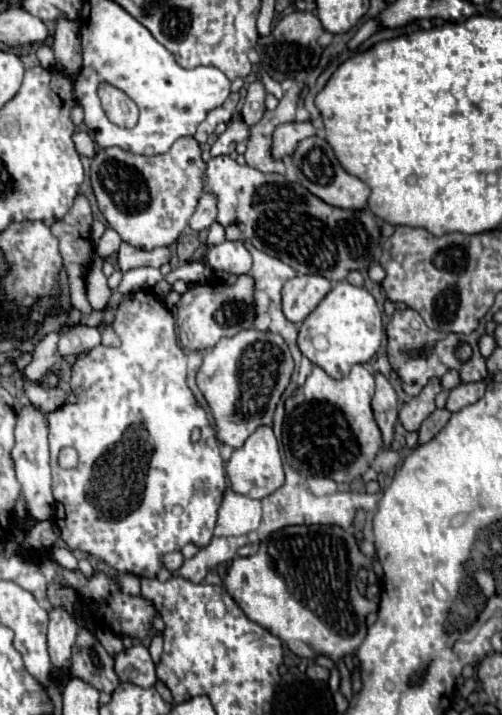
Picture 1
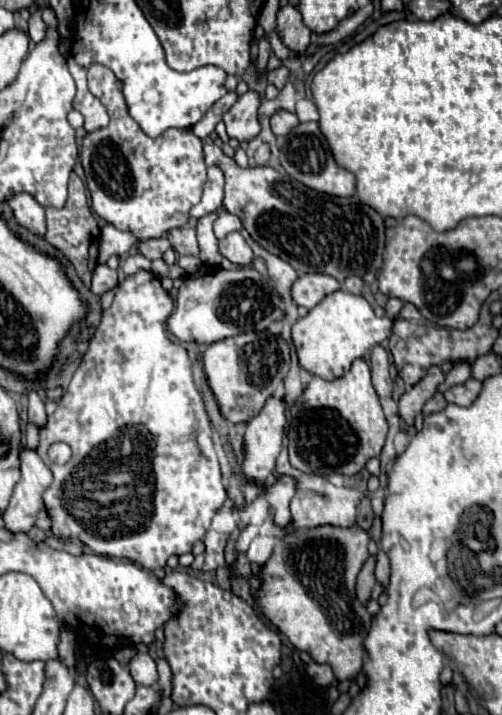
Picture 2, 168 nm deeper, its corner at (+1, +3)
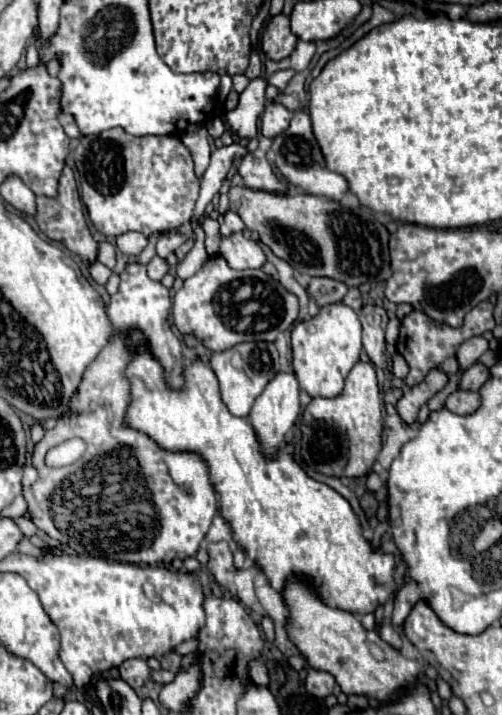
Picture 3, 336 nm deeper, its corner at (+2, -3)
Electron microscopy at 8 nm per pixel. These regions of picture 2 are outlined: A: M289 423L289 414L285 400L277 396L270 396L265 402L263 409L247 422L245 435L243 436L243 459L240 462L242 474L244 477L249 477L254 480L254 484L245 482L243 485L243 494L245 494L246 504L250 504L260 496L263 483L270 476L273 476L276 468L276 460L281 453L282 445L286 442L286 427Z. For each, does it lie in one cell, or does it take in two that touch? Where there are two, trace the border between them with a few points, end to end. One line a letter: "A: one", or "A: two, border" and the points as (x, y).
A: one

